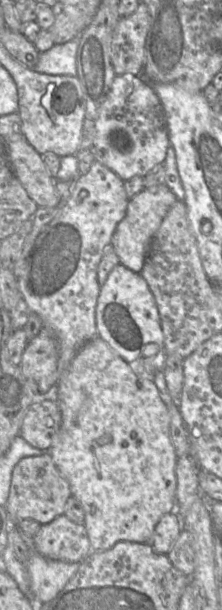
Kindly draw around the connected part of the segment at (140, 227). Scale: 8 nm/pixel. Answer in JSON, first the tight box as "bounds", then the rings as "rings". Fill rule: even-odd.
{"bounds":[111,184,177,273],"rings":[[[165,184],[144,188],[129,200],[126,214],[116,226],[111,238],[111,246],[114,248],[121,264],[134,272],[140,273],[155,233],[170,207],[177,200],[176,195]]]}

